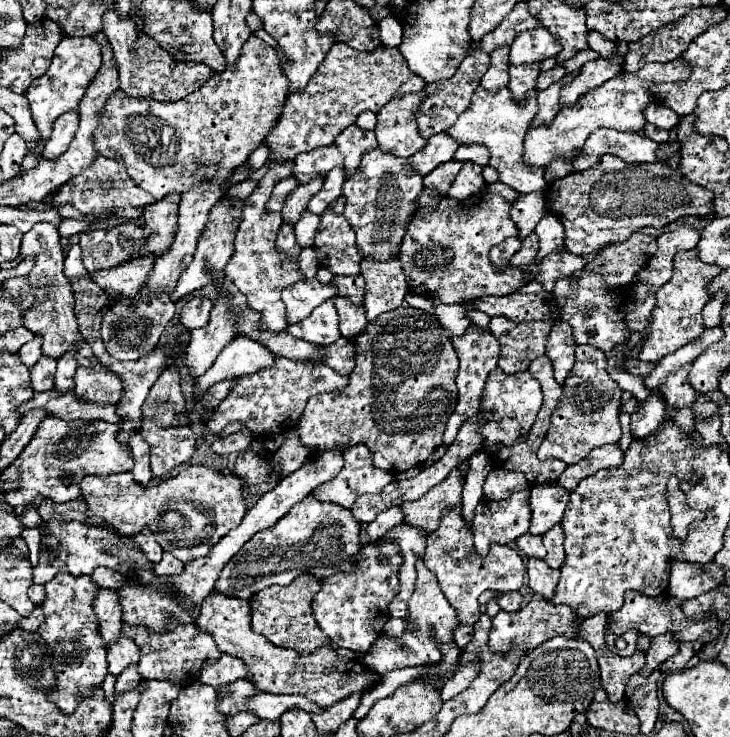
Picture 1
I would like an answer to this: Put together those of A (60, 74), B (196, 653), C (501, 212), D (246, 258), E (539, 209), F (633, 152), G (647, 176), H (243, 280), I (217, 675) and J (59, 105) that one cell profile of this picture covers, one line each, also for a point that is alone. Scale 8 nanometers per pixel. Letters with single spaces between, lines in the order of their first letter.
A J
B
C
D H
E
F
G
I

